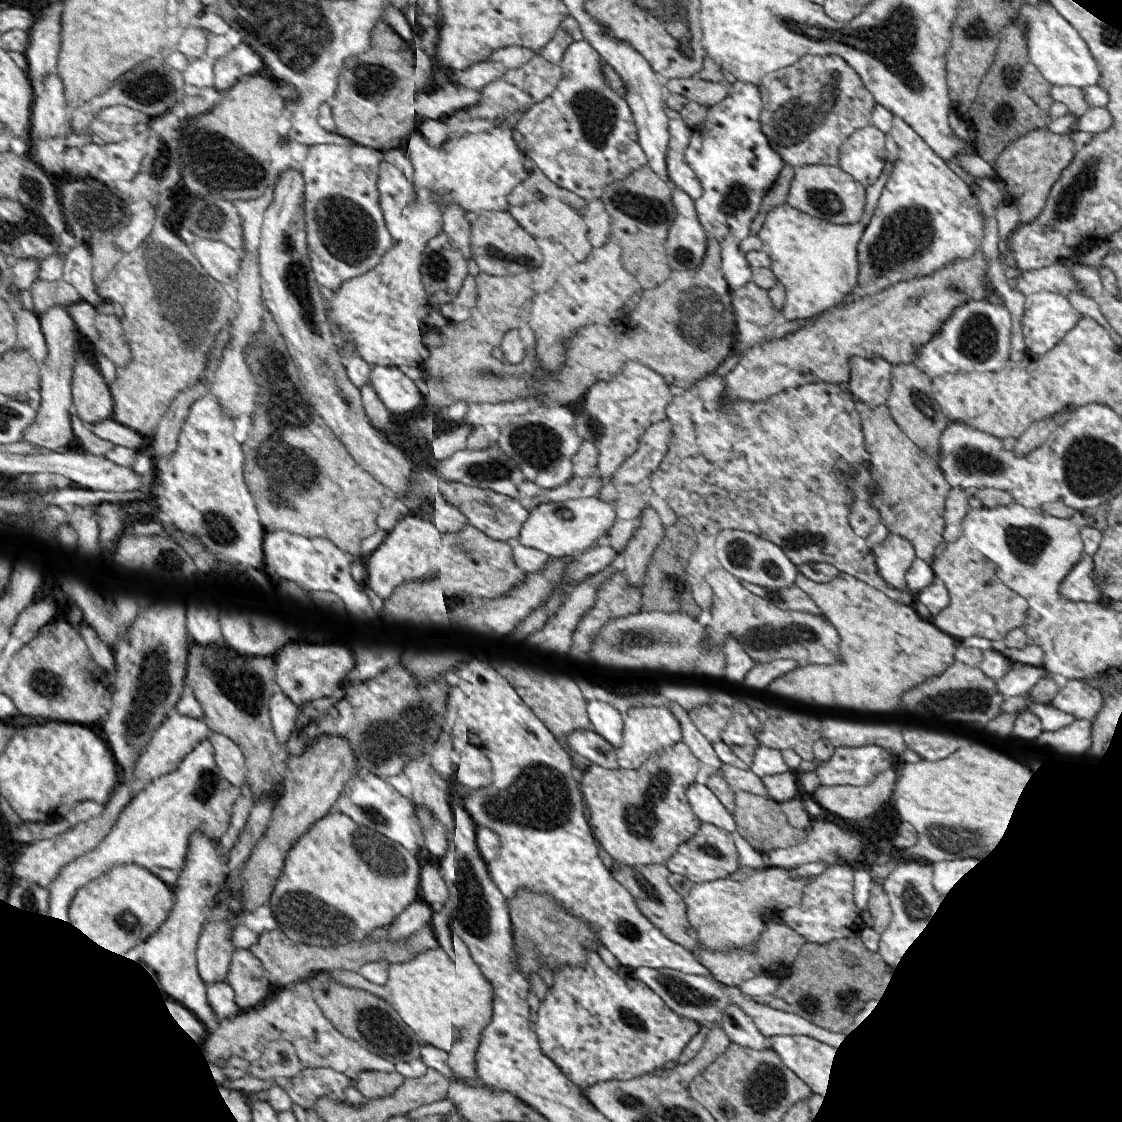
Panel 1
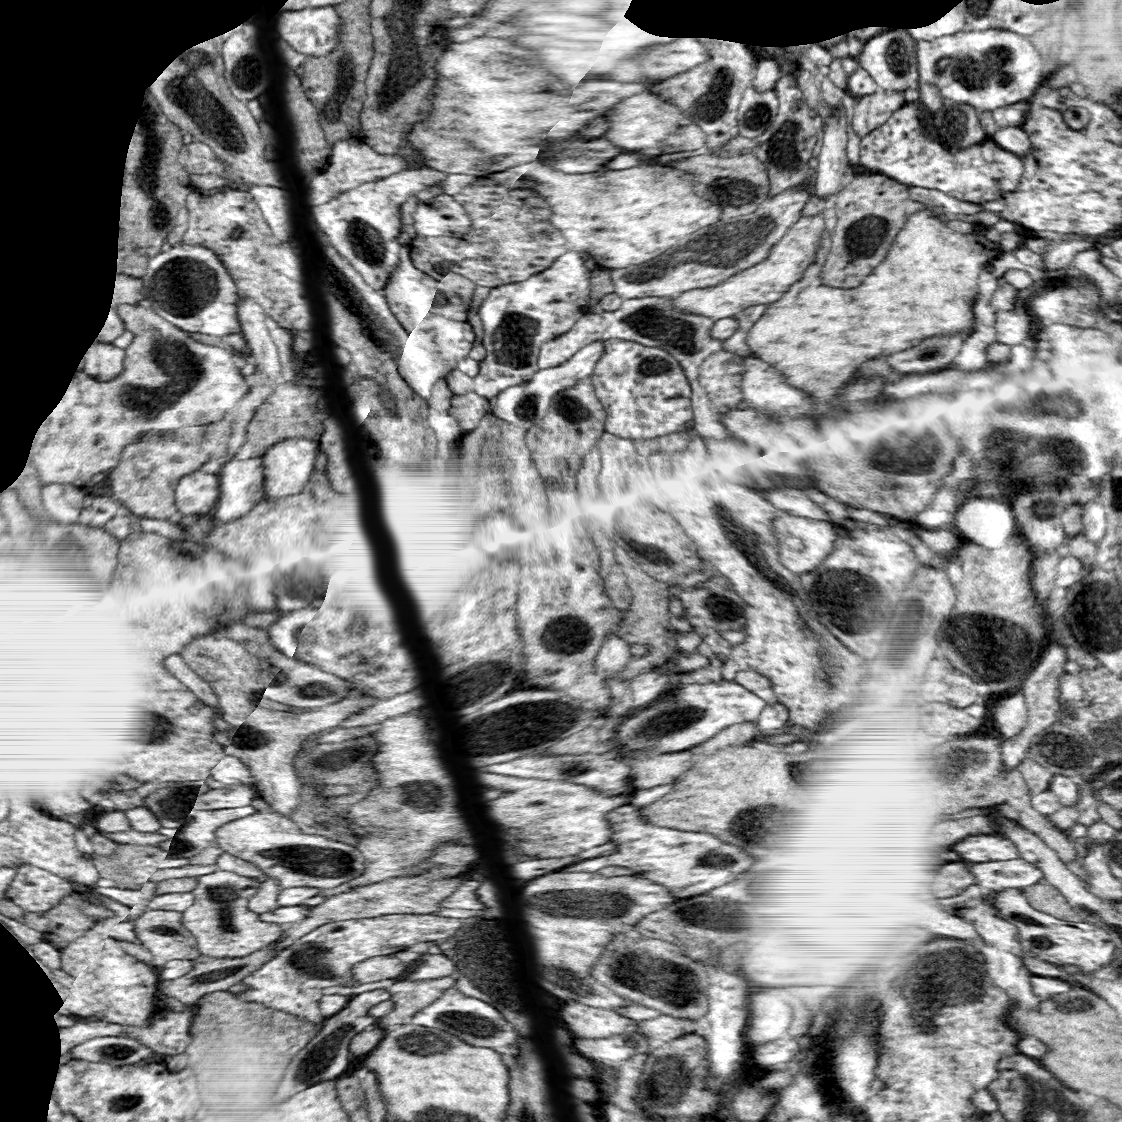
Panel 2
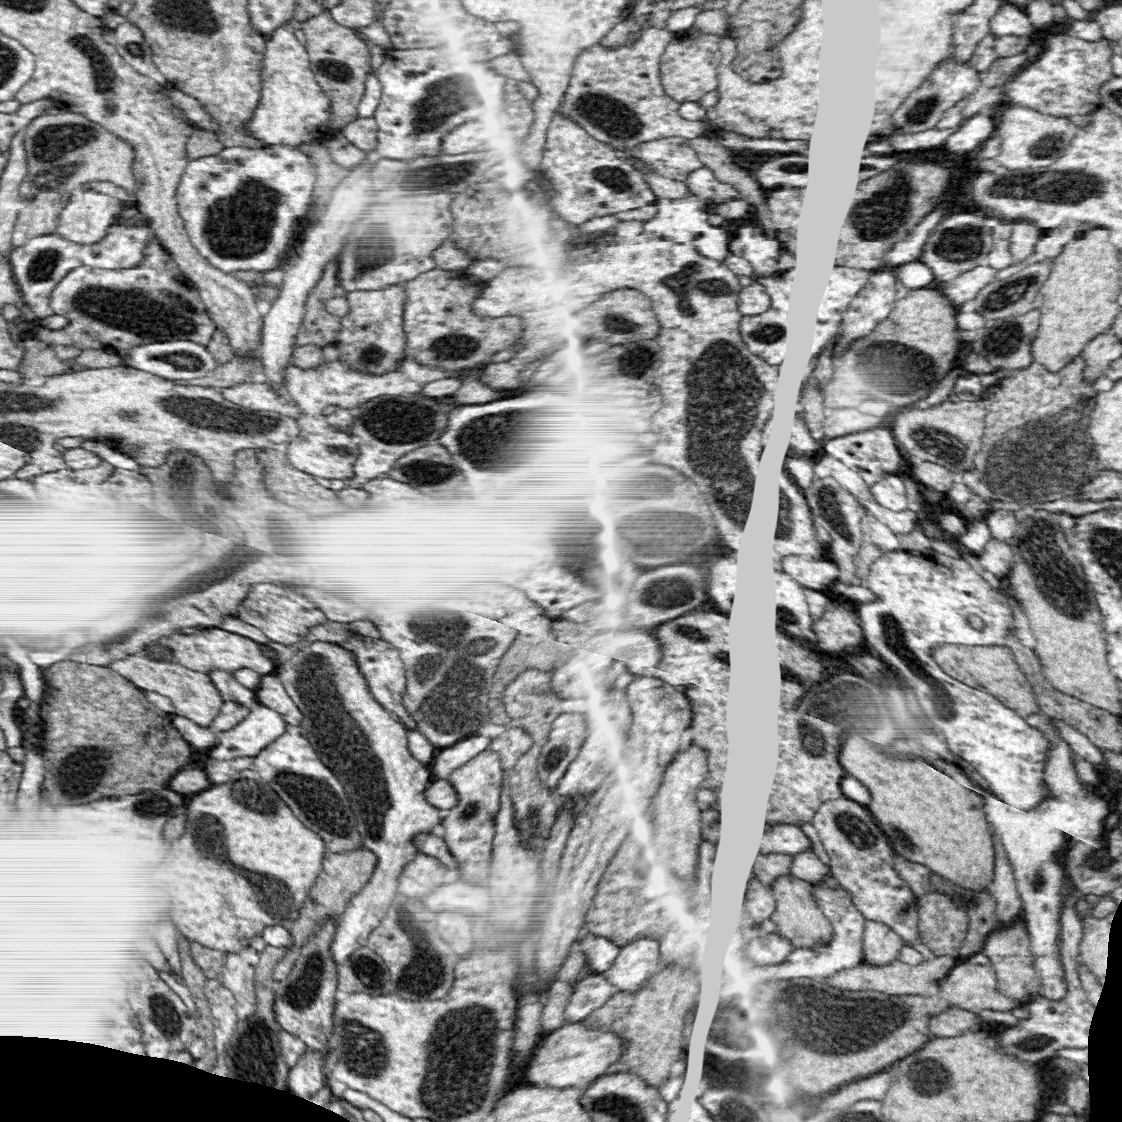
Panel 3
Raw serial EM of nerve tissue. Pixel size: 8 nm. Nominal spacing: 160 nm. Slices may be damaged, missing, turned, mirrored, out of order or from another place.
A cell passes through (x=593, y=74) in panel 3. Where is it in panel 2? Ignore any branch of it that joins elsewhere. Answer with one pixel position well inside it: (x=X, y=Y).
(x=646, y=319)

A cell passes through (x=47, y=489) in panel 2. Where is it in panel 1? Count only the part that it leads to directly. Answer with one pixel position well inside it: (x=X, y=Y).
(x=1021, y=679)

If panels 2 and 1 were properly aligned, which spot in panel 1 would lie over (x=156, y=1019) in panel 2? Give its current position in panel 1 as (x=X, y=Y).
(x=660, y=938)

